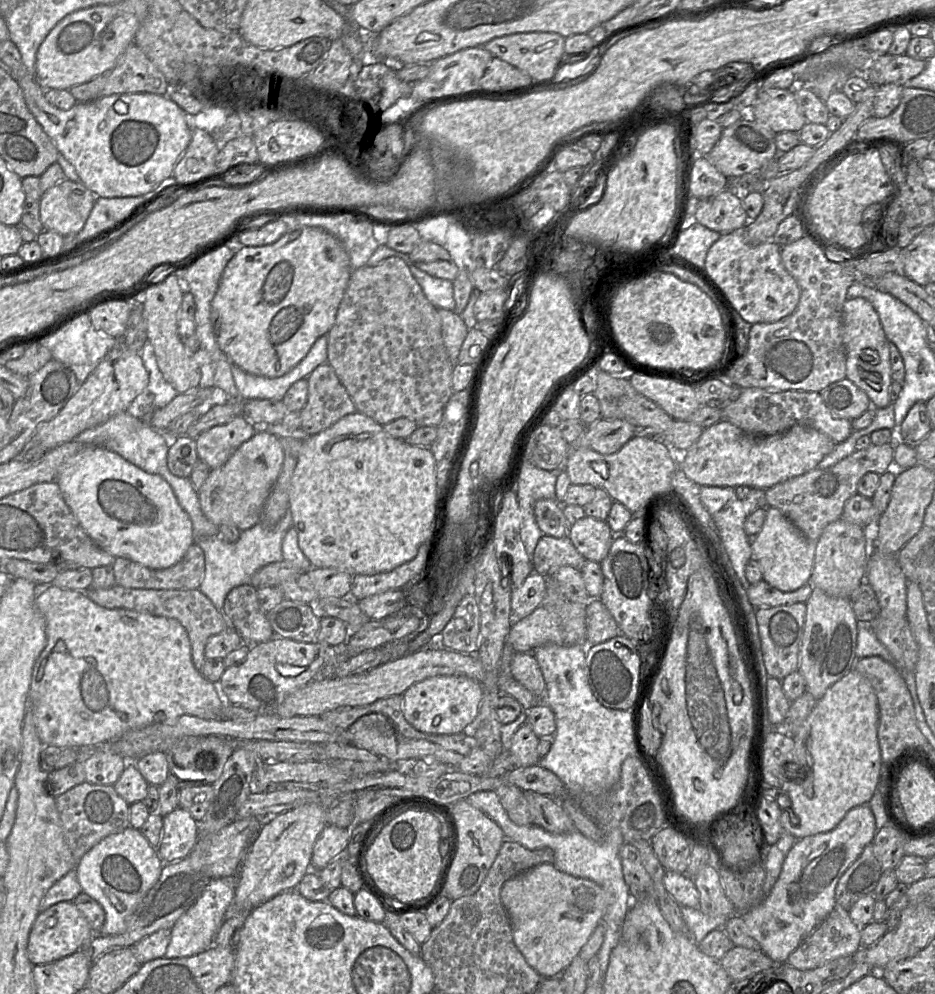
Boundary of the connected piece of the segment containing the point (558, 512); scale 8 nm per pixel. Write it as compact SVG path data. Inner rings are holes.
M538 500L534 506L534 515L544 535L556 538L569 536L571 525L563 514L563 505L557 500Z

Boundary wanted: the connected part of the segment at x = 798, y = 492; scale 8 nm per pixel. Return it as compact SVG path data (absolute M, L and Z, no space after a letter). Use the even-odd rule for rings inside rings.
M894 444L871 445L829 468L815 468L766 489L766 506L779 509L808 539L816 541L828 524L842 516L845 502L858 493L858 482L865 474L882 475L894 469Z

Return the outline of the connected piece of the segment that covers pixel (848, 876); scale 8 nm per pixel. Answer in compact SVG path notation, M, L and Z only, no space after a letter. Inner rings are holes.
M870 843L840 877L835 889L836 904L849 911L860 898L874 893L882 872Z

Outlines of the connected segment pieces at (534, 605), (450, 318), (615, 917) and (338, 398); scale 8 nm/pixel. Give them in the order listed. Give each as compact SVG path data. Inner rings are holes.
M532 572L516 590L512 590L511 610L520 618L530 615L542 605L546 595L546 576Z
M438 308L441 320L441 332L446 351L453 365L458 363L461 345L466 338L468 328L462 317L454 311Z
M495 791L475 792L465 800L492 818L502 829L505 839L517 842L529 850L545 847L552 849L554 852L553 865L556 869L574 877L592 880L610 895L610 904L602 918L602 923L605 926L604 939L596 955L604 975L609 964L610 953L619 941L624 920L631 906L631 896L623 876L619 847L607 844L605 838L603 841L595 842L576 829L555 834L535 824L517 825L509 818Z
M328 362L316 367L307 377L307 381L308 398L305 406L300 411L301 429L307 434L319 433L332 426L342 417L356 412L355 404L349 393Z

